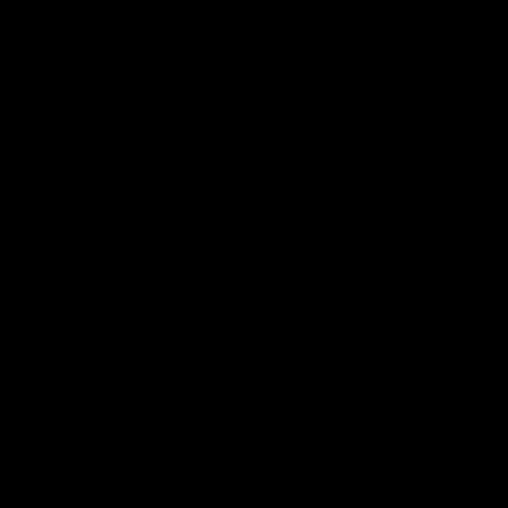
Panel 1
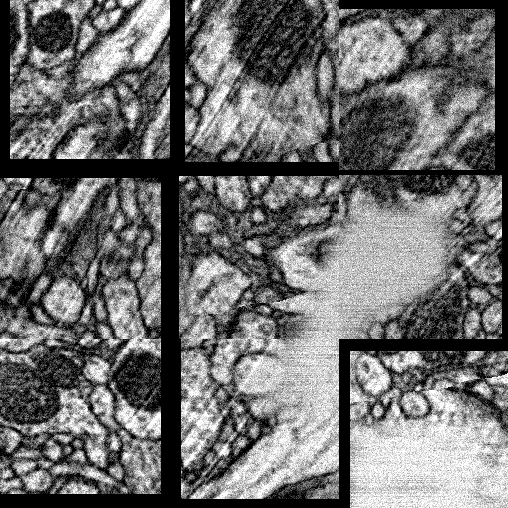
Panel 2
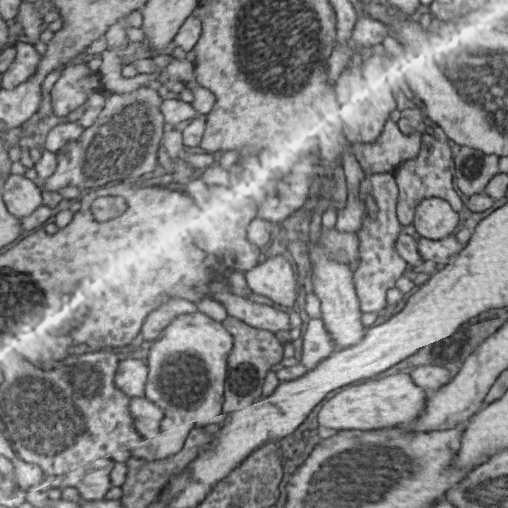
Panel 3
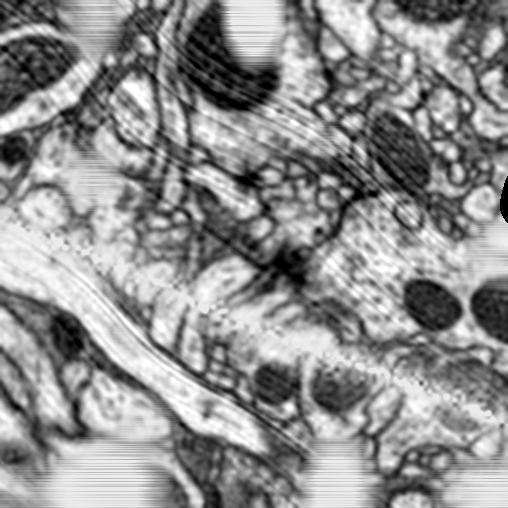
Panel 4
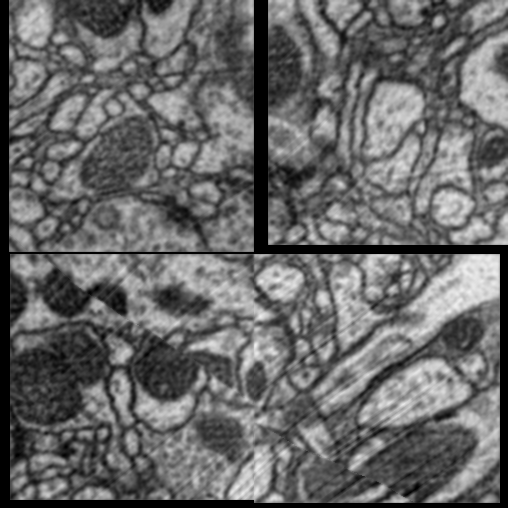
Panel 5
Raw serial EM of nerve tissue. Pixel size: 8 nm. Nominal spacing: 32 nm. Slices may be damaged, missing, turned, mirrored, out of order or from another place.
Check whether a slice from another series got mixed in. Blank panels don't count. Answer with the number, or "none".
none

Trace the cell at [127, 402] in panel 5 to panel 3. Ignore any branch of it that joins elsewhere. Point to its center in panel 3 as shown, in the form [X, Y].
[145, 415]

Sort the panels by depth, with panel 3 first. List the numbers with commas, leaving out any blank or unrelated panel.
3, 4, 2, 5

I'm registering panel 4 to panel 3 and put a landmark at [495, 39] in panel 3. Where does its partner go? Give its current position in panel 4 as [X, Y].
[35, 28]

